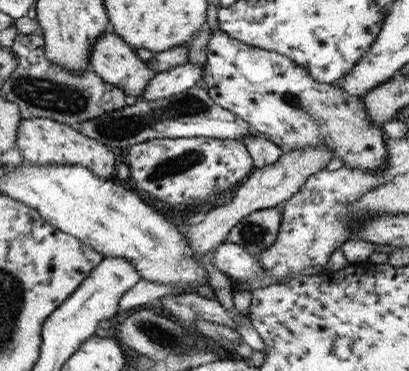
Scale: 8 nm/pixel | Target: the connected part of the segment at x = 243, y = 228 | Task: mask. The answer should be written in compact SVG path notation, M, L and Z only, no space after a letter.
M273 208L255 210L244 216L229 232L227 243L234 243L255 254L271 247L278 240L282 214Z

